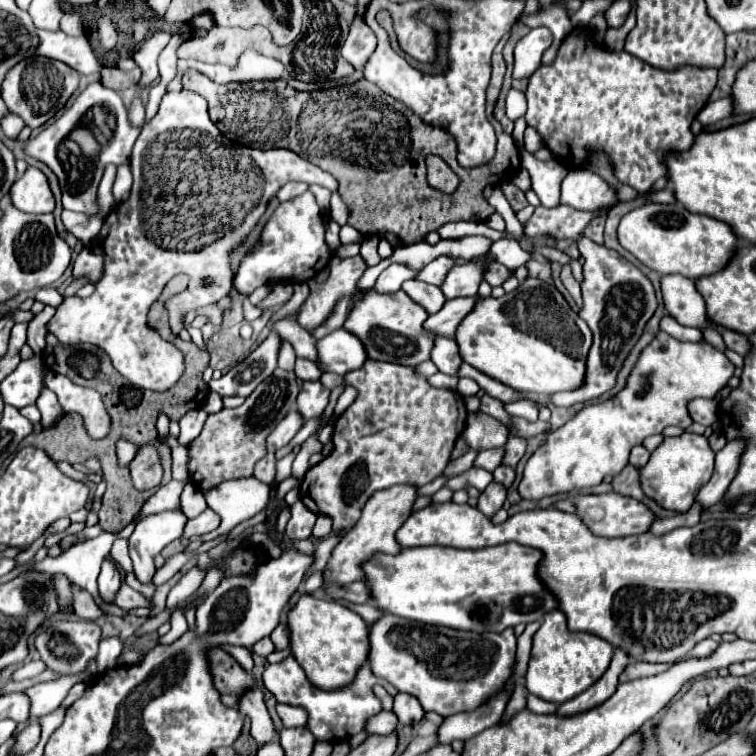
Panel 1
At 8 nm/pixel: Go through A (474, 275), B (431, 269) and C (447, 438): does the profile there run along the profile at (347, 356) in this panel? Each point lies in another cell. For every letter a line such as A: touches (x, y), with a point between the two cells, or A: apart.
A: apart
B: apart
C: touches (356, 368)

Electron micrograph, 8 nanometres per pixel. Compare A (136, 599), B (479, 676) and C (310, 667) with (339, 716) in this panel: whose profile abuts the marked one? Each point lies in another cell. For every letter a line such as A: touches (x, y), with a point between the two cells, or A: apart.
A: apart
B: touches (381, 677)
C: touches (318, 686)

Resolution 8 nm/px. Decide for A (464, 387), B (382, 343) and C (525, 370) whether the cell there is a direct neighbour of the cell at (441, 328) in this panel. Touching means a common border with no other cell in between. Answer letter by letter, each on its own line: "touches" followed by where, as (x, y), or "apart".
A: apart
B: touches (428, 328)
C: touches (465, 317)

